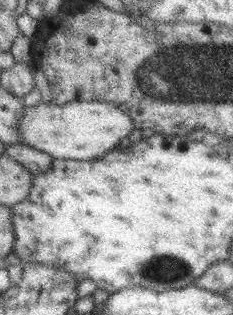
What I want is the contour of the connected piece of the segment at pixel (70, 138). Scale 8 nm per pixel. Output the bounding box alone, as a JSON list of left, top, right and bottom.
[19,101,132,161]

